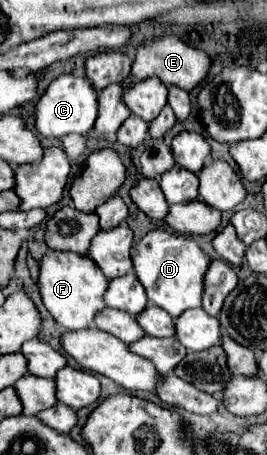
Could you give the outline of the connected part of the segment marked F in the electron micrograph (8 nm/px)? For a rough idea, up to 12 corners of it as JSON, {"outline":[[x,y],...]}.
{"outline":[[48,251],[40,295],[66,331],[106,309],[108,279],[76,253]]}

